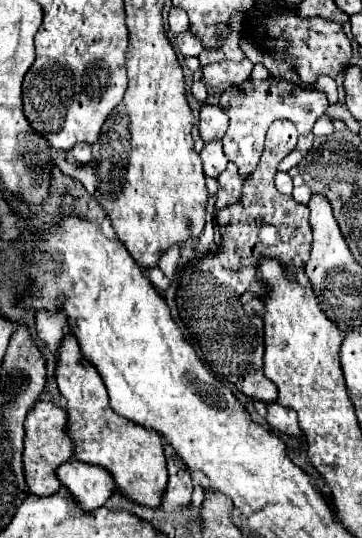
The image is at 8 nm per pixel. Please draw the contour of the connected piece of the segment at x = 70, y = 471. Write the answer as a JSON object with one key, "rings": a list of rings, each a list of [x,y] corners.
{"rings":[[[70,459],[56,471],[62,485],[66,485],[72,497],[84,511],[94,511],[102,507],[114,493],[114,479],[110,471],[102,467]]]}

